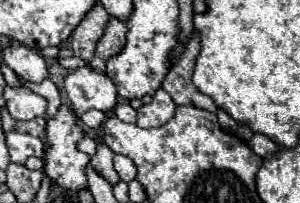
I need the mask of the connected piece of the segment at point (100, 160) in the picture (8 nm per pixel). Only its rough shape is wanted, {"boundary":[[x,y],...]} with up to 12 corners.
{"boundary":[[99,138],[91,166],[111,184],[119,182],[113,170],[113,152]]}

